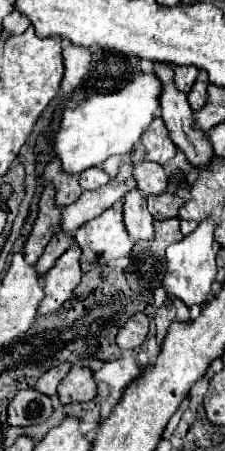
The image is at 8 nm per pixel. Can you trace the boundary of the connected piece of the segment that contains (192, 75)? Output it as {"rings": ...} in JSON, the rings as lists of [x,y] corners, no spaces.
{"rings":[[[175,67],[175,85],[179,91],[183,93],[189,93],[193,83],[197,81],[197,75],[199,75],[199,69],[197,67]]]}

